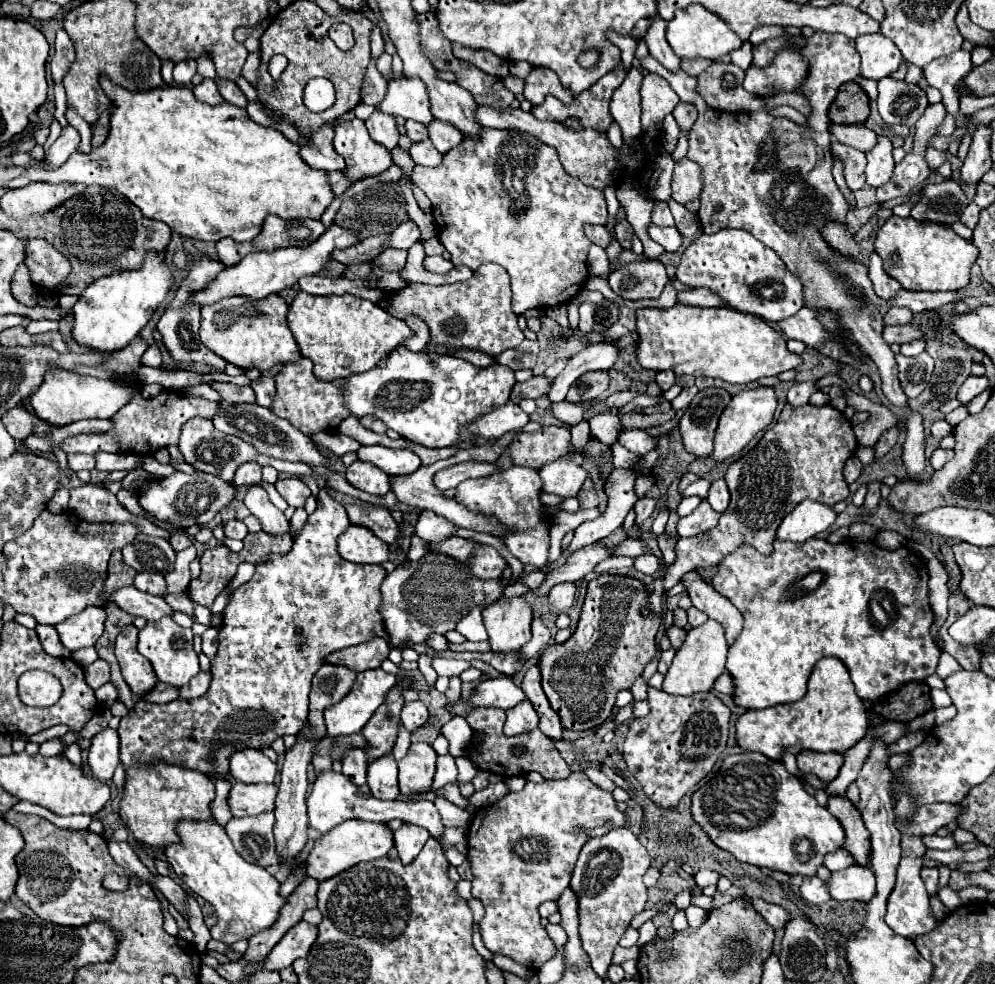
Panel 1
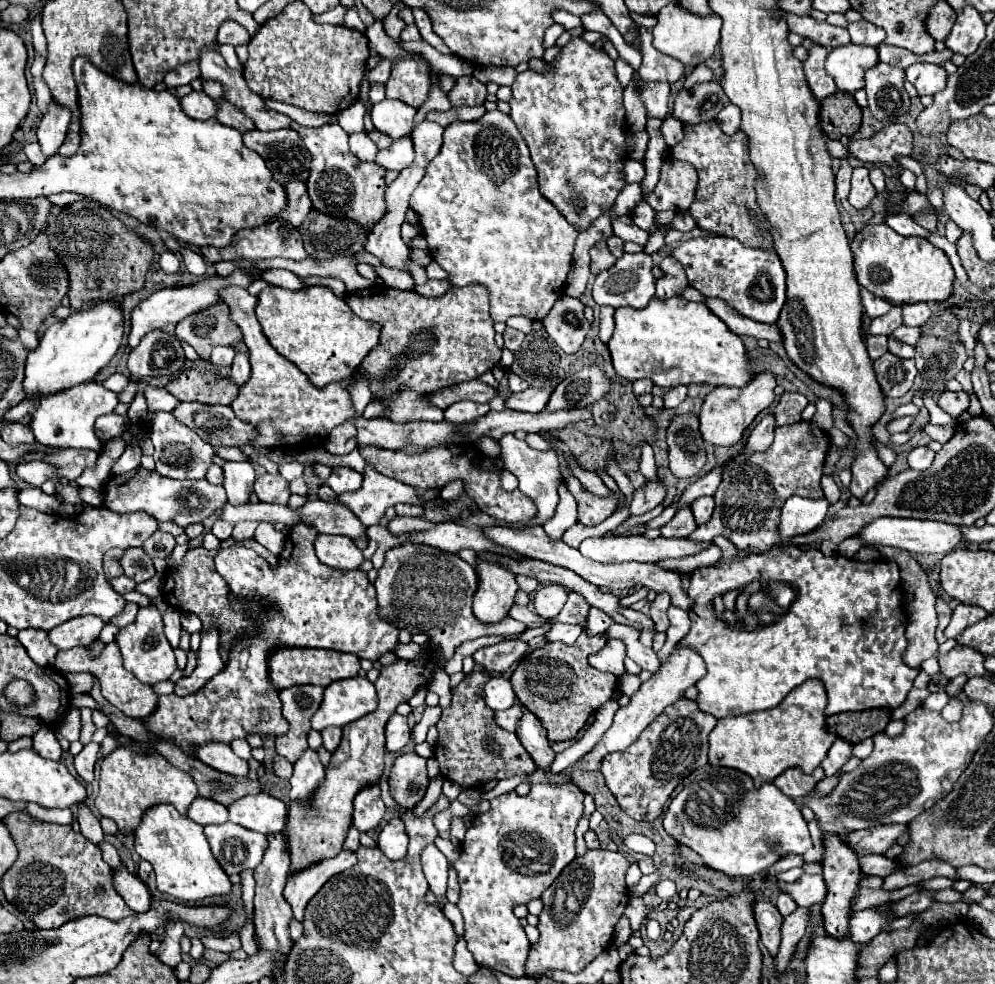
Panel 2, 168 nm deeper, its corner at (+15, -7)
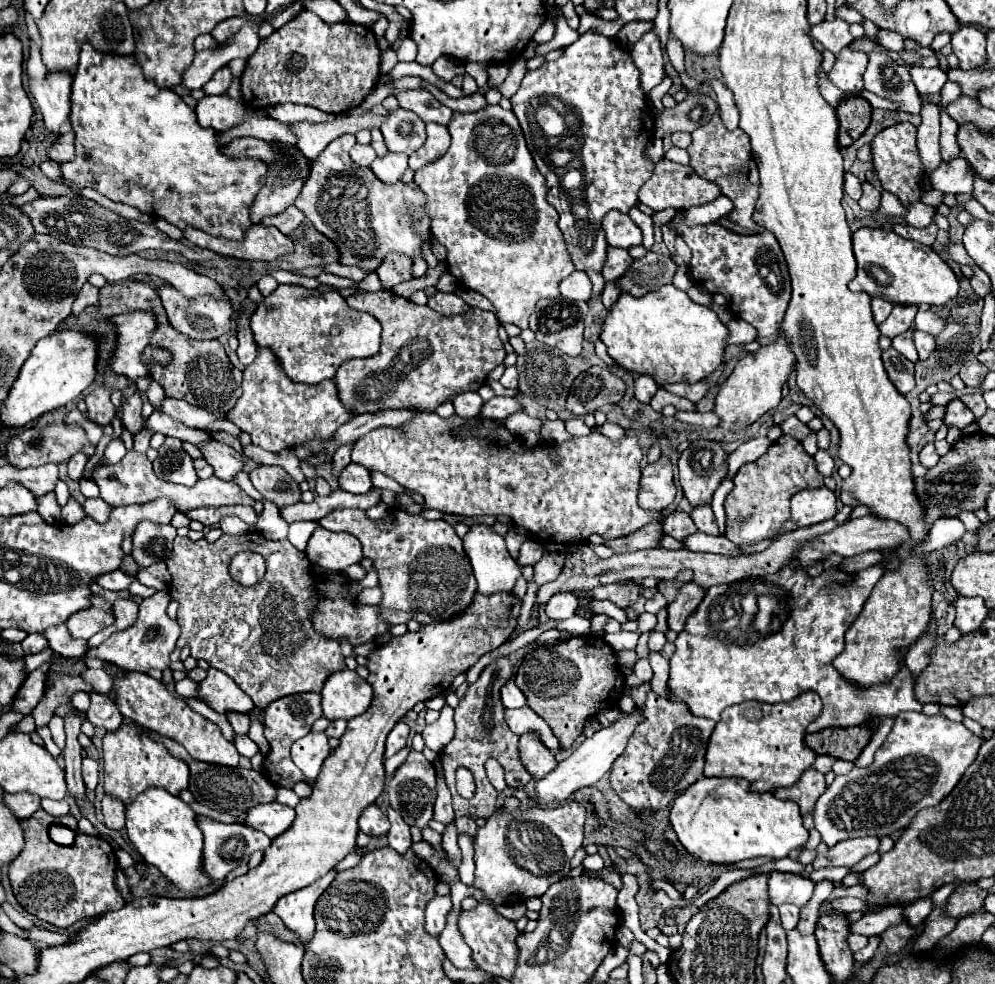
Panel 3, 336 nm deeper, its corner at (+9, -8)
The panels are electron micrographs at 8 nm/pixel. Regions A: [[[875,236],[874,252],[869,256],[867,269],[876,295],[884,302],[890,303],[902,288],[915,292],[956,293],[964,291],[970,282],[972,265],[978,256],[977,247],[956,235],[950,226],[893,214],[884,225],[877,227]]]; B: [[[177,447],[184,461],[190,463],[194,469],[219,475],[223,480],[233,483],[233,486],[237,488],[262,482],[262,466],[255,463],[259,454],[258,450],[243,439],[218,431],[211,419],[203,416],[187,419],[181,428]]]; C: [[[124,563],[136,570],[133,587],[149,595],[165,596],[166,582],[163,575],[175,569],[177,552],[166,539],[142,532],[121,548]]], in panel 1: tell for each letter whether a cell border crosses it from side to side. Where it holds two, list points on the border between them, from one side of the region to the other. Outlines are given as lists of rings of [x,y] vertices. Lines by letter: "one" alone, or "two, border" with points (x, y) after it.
A: two, border (874, 252), (880, 258), (882, 268), (903, 287)
B: two, border (254, 461), (248, 460), (243, 462), (234, 471), (232, 482)
C: two, border (137, 572), (159, 572), (162, 576)

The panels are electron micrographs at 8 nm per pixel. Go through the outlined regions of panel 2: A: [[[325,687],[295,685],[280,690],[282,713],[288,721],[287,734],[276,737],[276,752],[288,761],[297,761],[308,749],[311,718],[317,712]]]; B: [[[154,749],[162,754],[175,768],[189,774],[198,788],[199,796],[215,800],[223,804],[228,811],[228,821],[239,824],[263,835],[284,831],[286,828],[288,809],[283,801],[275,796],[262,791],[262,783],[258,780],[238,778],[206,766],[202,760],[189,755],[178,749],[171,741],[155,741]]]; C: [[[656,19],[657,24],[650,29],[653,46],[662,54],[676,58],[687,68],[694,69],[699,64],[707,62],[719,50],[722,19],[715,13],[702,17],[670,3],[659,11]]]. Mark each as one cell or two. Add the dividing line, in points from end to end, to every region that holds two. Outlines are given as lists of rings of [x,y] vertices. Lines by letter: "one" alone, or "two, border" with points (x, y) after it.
A: one
B: two, border (262, 791), (256, 793), (249, 792), (231, 801), (226, 807)
C: one

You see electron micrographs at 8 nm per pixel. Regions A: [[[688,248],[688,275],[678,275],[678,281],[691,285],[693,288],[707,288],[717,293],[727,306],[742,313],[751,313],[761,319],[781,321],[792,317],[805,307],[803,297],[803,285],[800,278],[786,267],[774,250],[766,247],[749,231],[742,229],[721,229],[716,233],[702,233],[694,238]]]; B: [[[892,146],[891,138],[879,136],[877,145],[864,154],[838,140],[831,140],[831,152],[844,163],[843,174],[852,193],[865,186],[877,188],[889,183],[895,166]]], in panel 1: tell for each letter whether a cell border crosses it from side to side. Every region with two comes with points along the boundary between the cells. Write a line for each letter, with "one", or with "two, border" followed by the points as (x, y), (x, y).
A: one
B: two, border (865, 154), (864, 176), (867, 185)

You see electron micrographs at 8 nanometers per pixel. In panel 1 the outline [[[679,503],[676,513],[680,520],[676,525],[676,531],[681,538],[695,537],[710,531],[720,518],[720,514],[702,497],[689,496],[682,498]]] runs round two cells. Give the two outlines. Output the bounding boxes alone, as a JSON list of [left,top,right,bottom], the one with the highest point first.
[[676,495,702,517],[676,499,720,538]]

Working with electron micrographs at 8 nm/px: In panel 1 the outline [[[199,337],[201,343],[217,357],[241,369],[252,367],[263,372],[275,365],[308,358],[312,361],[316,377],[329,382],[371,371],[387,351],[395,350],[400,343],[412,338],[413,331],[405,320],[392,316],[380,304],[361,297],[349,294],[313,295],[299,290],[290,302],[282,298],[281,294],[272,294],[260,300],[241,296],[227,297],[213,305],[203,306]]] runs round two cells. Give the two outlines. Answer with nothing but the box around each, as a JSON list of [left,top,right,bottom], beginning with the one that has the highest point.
[[287,290,413,382],[199,294,302,372]]

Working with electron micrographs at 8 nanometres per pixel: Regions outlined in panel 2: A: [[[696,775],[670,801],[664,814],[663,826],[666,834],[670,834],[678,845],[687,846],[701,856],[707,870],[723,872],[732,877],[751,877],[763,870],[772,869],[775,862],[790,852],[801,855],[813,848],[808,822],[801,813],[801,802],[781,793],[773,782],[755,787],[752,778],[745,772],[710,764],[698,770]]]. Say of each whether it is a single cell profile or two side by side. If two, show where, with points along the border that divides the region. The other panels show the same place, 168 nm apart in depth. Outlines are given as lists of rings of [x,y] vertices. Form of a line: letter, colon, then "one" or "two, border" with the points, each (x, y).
A: one

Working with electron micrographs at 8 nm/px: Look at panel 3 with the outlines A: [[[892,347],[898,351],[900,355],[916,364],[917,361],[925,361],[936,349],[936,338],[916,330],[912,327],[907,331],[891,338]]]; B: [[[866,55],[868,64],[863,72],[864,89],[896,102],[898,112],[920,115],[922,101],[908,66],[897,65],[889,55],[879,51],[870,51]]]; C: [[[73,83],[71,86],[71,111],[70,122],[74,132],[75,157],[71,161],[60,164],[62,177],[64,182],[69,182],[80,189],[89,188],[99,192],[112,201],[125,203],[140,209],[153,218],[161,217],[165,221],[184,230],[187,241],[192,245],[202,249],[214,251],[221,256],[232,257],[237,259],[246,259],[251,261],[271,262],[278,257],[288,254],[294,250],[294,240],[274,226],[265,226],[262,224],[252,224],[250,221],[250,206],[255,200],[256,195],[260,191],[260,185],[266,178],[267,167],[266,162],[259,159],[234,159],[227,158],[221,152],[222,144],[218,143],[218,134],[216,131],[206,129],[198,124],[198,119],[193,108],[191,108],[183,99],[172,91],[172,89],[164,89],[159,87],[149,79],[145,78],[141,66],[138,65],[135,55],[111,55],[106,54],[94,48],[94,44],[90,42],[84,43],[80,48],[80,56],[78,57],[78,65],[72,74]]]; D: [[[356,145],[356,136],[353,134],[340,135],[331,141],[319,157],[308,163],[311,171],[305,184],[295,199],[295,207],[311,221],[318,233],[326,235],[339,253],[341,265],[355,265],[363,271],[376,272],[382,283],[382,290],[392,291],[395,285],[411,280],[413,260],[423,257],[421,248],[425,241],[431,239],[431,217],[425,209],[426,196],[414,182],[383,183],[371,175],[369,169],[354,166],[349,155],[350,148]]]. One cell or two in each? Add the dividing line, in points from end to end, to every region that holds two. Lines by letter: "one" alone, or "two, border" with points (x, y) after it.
A: two, border (915, 329), (912, 338), (917, 356), (920, 359)
B: one
C: two, border (251, 223), (243, 236), (236, 240), (215, 236), (195, 226), (184, 230)
D: two, border (412, 260), (404, 254), (392, 252), (382, 261), (376, 271)

